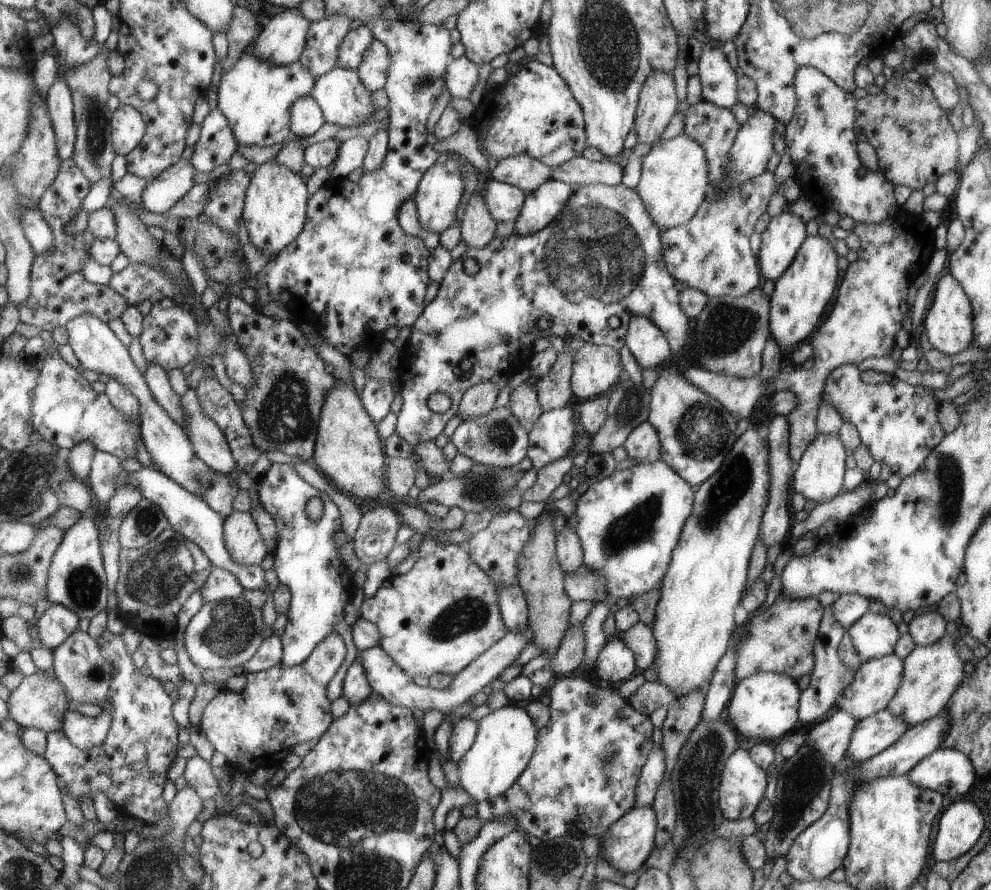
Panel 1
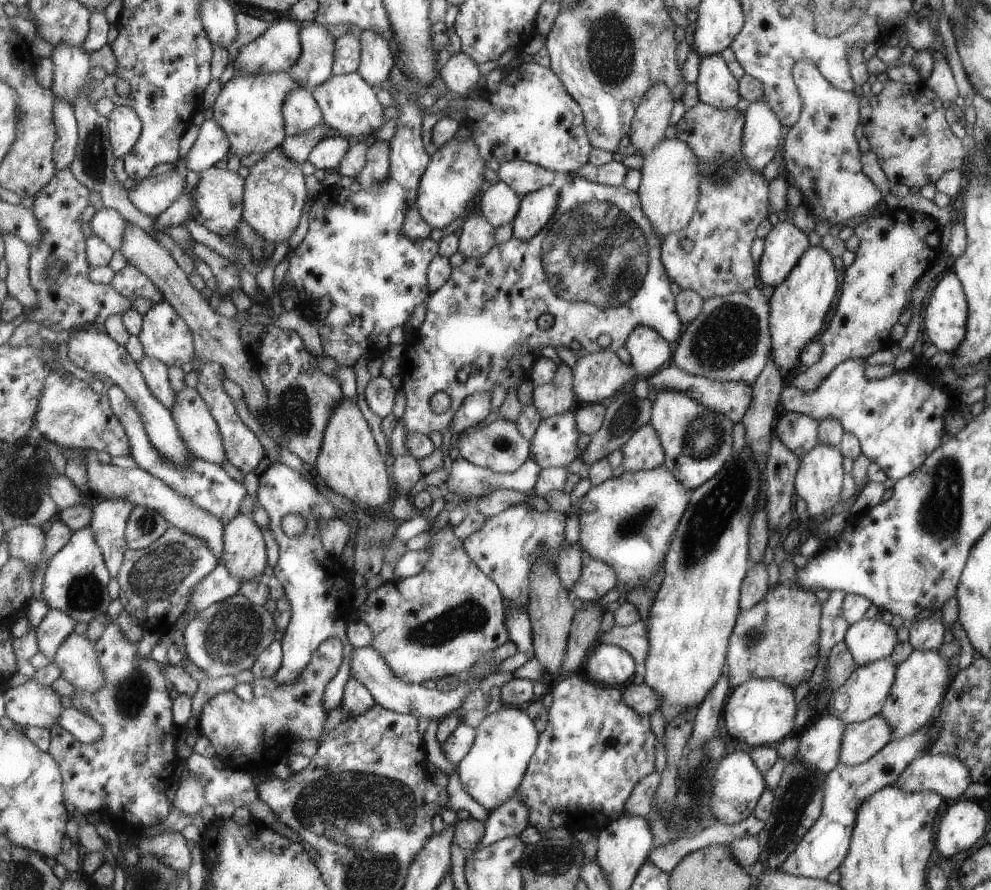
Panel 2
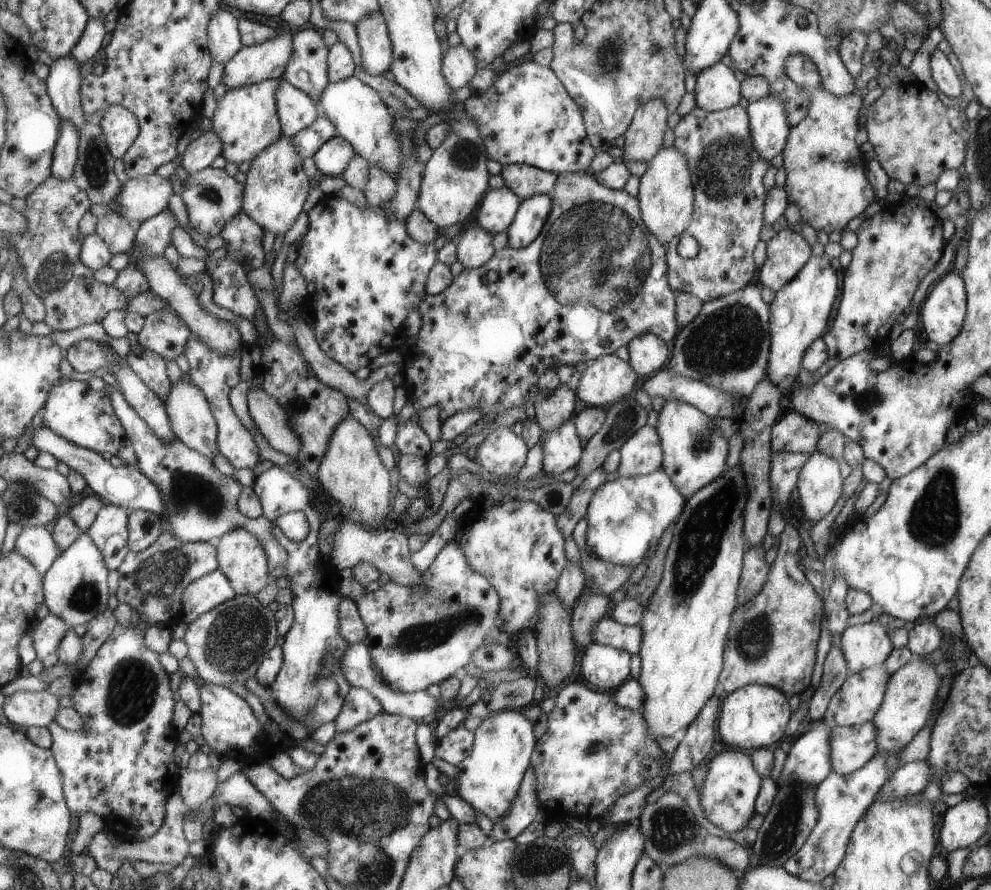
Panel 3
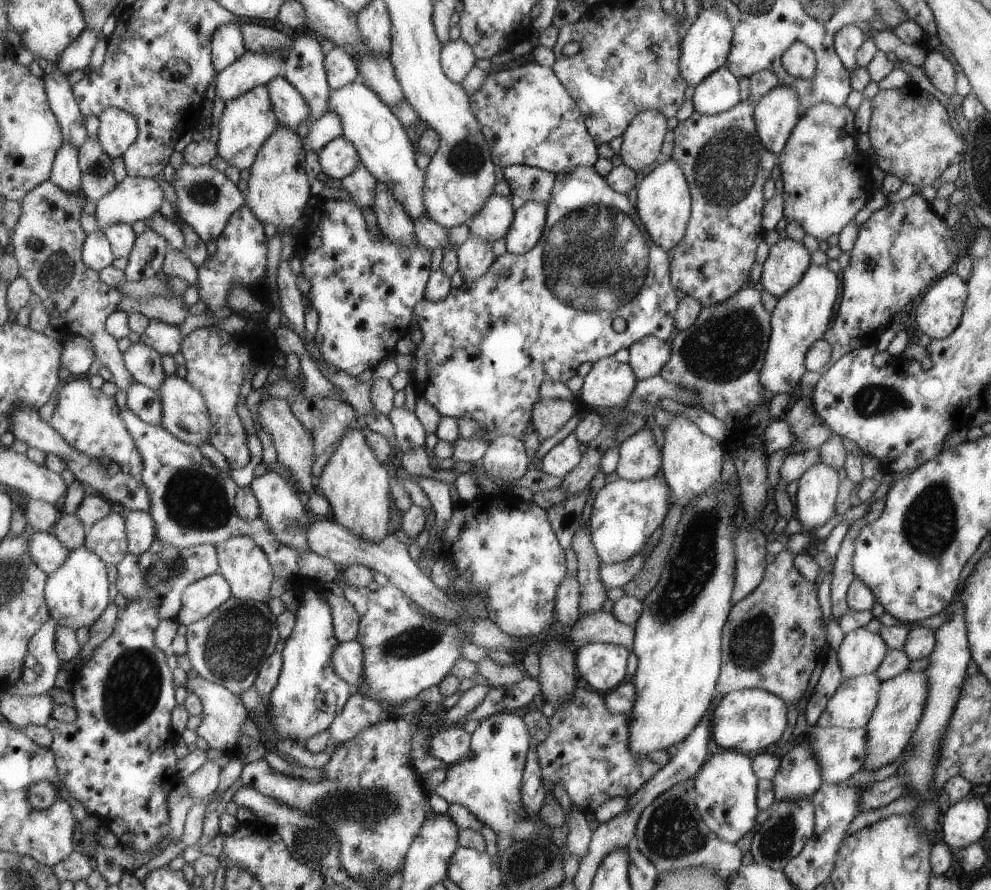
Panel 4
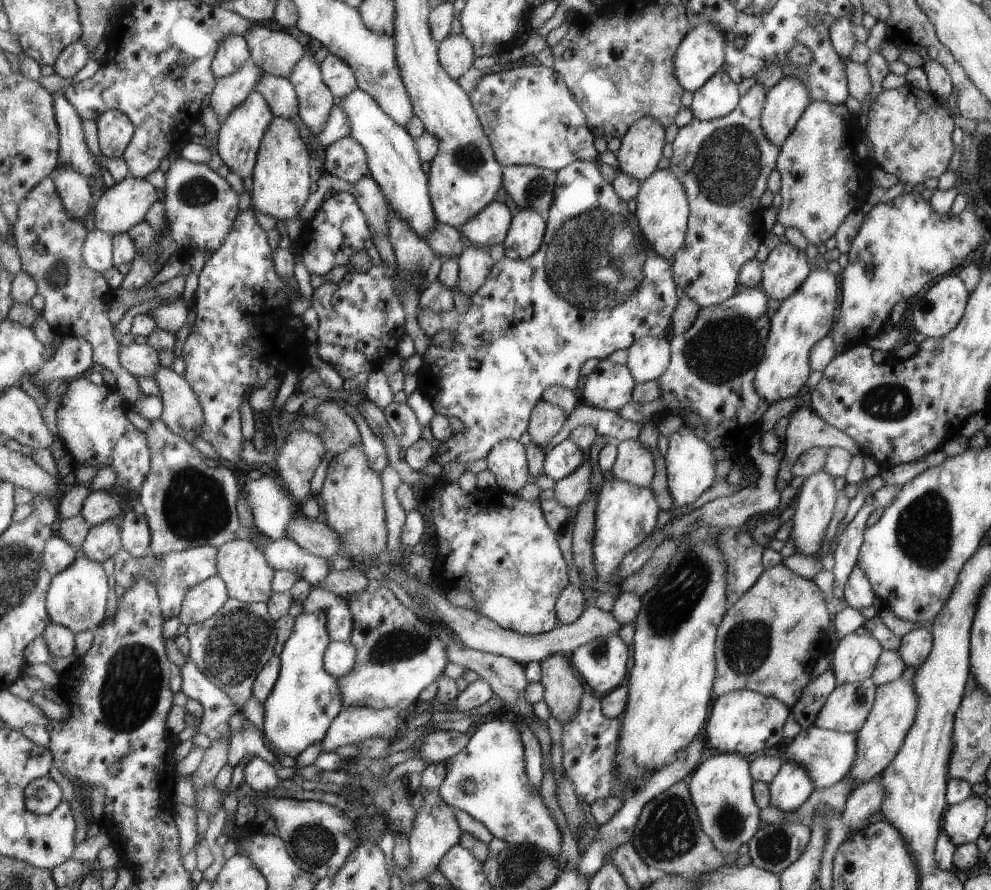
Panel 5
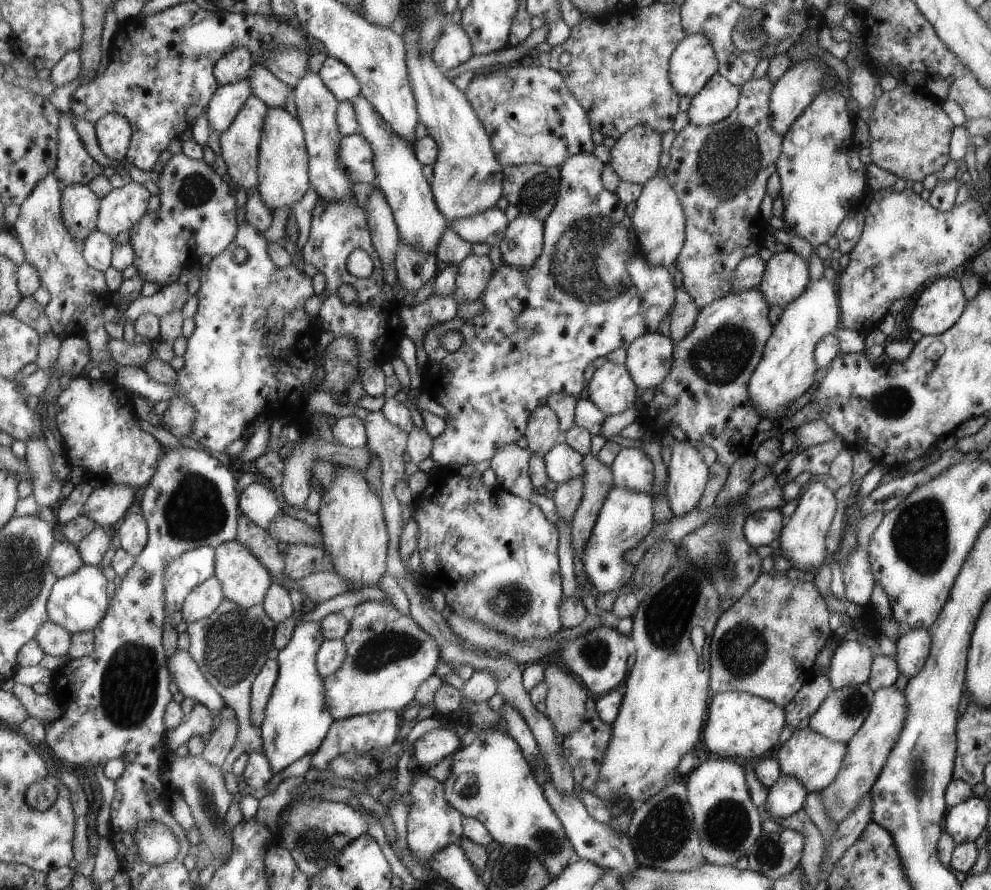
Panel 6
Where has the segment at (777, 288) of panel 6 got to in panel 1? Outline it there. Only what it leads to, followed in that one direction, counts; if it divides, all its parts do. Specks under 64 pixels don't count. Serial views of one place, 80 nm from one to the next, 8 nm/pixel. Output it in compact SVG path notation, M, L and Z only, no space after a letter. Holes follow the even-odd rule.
M786 208L778 216L770 218L760 234L760 249L756 254L764 280L775 282L786 272L806 240L803 223Z

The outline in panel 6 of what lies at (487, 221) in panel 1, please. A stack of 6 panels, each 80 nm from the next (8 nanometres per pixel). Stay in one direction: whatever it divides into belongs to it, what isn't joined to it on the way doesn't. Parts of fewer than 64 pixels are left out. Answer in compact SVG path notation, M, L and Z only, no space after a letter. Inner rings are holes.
M471 253L457 267L455 288L452 292L456 304L479 299L494 271L489 257Z

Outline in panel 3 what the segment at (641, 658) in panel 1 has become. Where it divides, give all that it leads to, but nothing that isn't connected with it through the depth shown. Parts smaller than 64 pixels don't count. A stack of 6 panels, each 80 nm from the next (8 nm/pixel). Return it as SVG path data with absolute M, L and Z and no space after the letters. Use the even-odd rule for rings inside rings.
M602 616L590 630L593 643L623 649L638 654L640 647L640 624L622 625L611 617Z

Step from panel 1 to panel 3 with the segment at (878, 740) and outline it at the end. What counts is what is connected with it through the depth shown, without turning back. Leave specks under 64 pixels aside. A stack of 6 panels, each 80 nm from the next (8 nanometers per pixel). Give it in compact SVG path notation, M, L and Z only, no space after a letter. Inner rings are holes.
M871 721L833 727L830 734L831 772L839 776L857 771L876 754L876 728Z

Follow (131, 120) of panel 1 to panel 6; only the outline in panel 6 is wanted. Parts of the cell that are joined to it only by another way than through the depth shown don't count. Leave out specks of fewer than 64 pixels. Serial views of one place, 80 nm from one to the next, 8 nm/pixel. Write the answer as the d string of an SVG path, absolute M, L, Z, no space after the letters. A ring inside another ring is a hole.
M109 113L96 123L98 141L105 154L113 160L127 157L134 135L130 120L119 113Z

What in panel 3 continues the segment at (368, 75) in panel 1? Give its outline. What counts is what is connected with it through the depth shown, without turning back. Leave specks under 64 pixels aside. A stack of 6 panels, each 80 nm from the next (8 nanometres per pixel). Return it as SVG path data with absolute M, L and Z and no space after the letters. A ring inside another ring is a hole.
M382 10L364 16L355 27L361 48L363 70L373 77L391 70L394 44Z

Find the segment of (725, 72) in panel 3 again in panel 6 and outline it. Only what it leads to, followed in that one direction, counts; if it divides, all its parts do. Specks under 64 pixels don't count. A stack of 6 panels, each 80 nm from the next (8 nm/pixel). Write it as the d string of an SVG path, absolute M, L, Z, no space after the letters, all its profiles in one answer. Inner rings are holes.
M716 72L697 95L690 98L688 122L697 126L723 120L736 107L739 87Z

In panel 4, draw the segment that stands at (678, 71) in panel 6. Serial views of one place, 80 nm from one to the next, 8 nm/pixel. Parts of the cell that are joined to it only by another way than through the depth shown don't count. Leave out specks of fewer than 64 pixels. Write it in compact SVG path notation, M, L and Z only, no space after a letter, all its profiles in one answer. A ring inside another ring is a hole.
M715 4L713 7L702 8L683 37L682 54L678 60L682 79L694 87L716 68L723 66L730 52L732 36L733 26L725 10L719 9Z

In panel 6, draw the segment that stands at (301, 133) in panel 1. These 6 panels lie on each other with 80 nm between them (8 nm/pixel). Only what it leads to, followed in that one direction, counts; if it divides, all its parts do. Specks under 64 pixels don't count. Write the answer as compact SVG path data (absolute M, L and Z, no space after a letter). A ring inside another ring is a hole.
M254 63L250 70L250 83L253 92L266 101L270 108L284 107L293 89L261 63Z

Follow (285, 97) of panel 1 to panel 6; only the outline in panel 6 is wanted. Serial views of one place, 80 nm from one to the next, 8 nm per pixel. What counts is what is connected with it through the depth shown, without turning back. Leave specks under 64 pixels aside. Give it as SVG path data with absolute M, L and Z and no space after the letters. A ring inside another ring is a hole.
M253 93L239 111L238 118L231 123L220 138L222 157L227 164L227 175L235 186L245 189L245 193L252 188L258 190L260 183L258 166L260 144L262 143L263 129L266 126L266 116L270 111L270 105Z

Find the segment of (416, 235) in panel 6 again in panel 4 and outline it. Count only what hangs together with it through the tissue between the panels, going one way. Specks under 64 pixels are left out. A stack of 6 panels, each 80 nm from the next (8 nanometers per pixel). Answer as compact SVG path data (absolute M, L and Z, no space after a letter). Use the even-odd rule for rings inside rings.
M356 80L332 91L330 110L341 116L344 122L344 135L359 149L367 170L378 181L387 183L391 187L396 199L414 222L426 216L426 207L422 199L425 172L415 165L413 142L405 132L401 120L391 112L390 106L387 106L373 89Z

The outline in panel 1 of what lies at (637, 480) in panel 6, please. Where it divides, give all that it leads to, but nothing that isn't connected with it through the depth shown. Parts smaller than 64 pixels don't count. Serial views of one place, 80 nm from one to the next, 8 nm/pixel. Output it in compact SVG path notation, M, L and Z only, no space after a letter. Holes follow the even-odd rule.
M643 421L635 426L621 447L636 464L655 463L662 454L658 431L649 424L649 421Z

